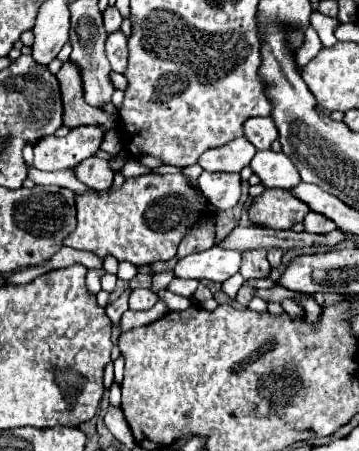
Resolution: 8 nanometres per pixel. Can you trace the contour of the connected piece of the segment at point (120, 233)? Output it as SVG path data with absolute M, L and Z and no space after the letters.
M182 173L176 175L142 175L126 179L120 189L74 193L76 201L76 229L62 241L64 247L90 251L100 259L112 255L118 261L132 265L150 265L156 261L170 261L176 247L192 227L208 201L198 189L186 183Z

